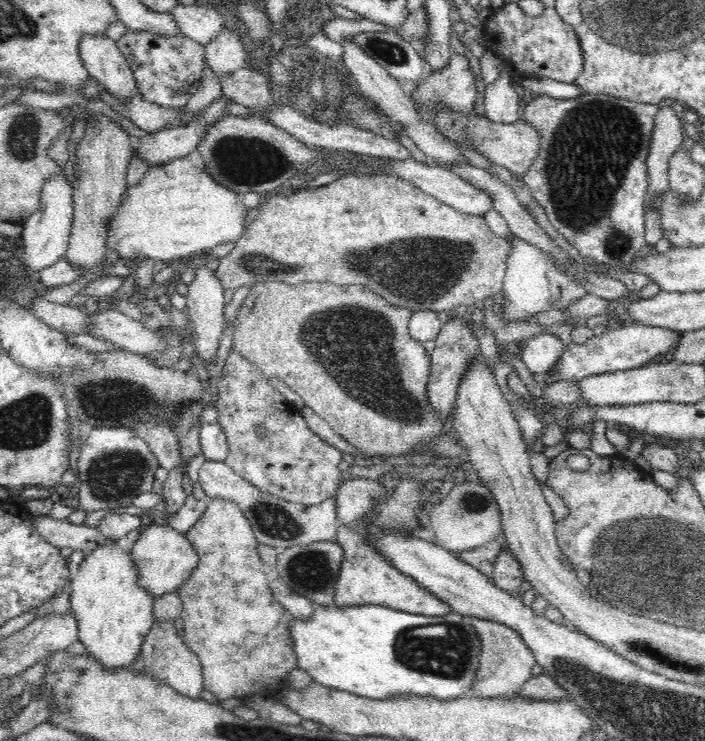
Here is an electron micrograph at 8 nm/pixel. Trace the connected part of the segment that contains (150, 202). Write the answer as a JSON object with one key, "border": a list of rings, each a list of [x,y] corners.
{"border":[[[198,156],[173,158],[168,162],[150,167],[139,184],[127,186],[122,194],[122,202],[108,224],[106,247],[115,250],[122,259],[133,263],[138,257],[148,257],[154,261],[176,263],[197,253],[210,251],[214,246],[236,242],[248,230],[246,225],[246,206],[242,195],[222,183],[216,183],[214,177],[203,168]]]}

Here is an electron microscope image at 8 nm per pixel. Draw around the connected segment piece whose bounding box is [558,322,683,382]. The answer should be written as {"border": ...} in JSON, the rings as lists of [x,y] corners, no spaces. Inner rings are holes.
{"border":[[[636,322],[624,324],[622,329],[608,330],[602,336],[594,336],[588,343],[580,345],[572,343],[569,348],[566,348],[558,362],[558,371],[560,371],[558,381],[579,382],[582,378],[588,378],[594,374],[646,366],[658,354],[678,348],[682,337],[683,334],[669,329]]]}

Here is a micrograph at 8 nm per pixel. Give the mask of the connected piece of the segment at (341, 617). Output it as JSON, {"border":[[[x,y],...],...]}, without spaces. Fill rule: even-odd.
{"border":[[[315,604],[314,614],[308,620],[298,620],[292,618],[292,622],[288,624],[288,631],[292,637],[292,647],[296,651],[296,659],[298,659],[298,668],[306,670],[313,678],[313,681],[324,685],[325,687],[335,688],[341,691],[351,692],[353,695],[365,696],[374,700],[384,700],[396,694],[404,694],[405,696],[426,696],[436,698],[438,700],[450,700],[468,696],[466,692],[472,688],[474,680],[476,680],[476,672],[480,666],[480,656],[482,654],[482,643],[480,637],[472,625],[473,618],[450,611],[444,616],[426,616],[423,614],[412,614],[411,612],[397,611],[380,605],[360,605],[352,607],[344,607],[328,610],[324,605]]]}

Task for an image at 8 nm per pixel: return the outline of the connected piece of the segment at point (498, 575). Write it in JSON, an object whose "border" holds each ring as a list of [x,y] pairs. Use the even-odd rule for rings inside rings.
{"border":[[[510,549],[501,550],[497,554],[493,564],[493,577],[490,580],[500,590],[512,595],[520,595],[527,587],[524,571]]]}

